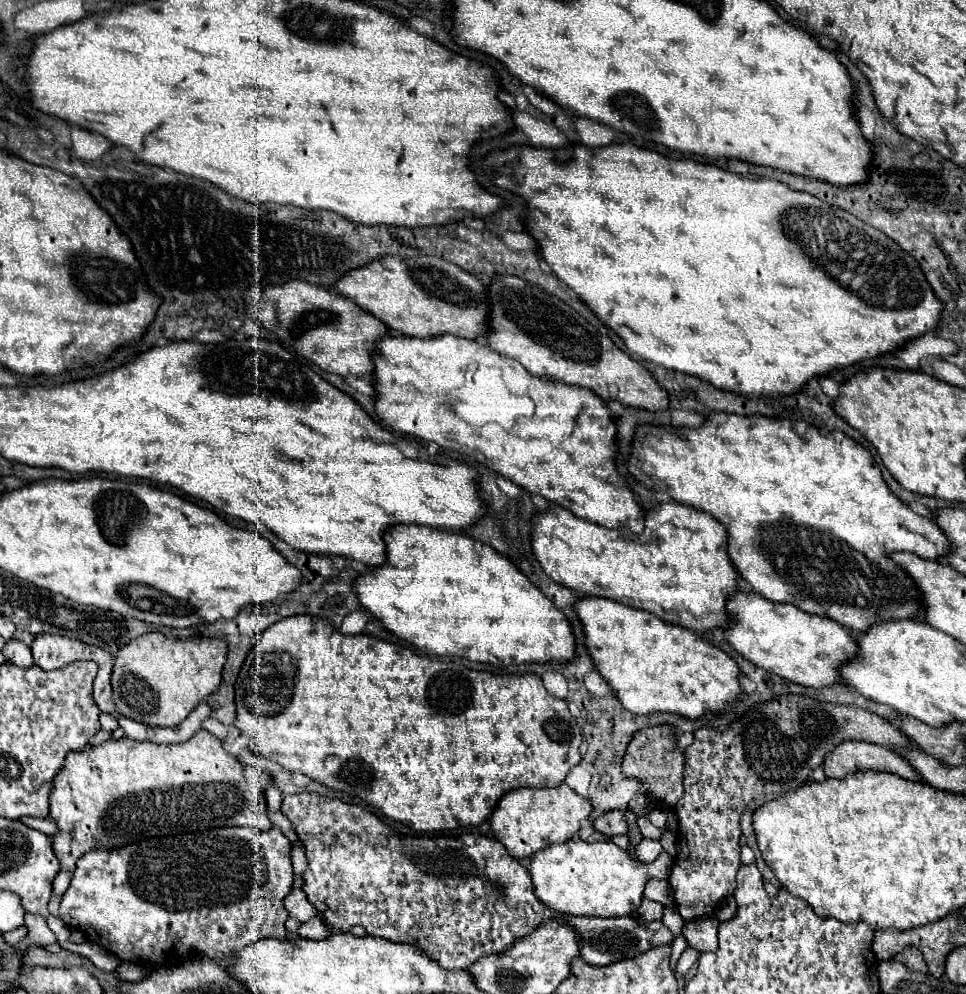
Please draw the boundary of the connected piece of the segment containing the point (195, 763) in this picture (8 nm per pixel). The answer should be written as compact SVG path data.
M199 730L197 736L183 744L137 742L123 736L119 740L107 740L101 746L87 746L81 752L71 752L63 772L55 778L49 796L49 816L59 826L59 832L51 838L55 856L61 862L59 876L53 880L53 894L57 896L65 894L69 888L75 862L97 846L117 848L149 836L211 830L219 826L249 826L257 830L269 830L273 826L267 816L265 794L263 804L257 804L253 794L249 794L249 784L241 762L229 754L223 748L223 742L207 730Z

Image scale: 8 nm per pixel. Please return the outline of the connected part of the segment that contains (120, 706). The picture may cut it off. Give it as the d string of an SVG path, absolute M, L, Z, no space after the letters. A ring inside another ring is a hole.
M145 632L137 636L133 642L123 646L117 652L113 666L113 702L117 712L153 726L175 726L181 724L191 710L197 708L199 702L205 702L213 692L217 692L221 684L221 670L227 660L227 640L225 638L199 638L199 640L171 640L161 632Z

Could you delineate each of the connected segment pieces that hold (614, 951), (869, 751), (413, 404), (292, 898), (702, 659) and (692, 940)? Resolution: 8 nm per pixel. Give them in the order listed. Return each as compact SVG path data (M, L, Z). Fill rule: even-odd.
M567 916L567 920L577 926L577 932L583 940L583 960L591 966L609 966L623 958L633 958L637 954L643 954L649 948L673 942L671 930L667 926L663 926L661 922L645 922L645 920L633 918L633 916L621 916L621 918Z
M843 742L835 750L825 756L823 770L827 778L845 778L855 770L879 770L891 772L907 780L921 780L919 774L907 766L903 758L899 758L893 750L883 748L879 744L867 742Z
M451 334L423 340L383 336L375 342L371 360L375 412L385 426L471 456L479 464L485 462L487 468L511 480L519 488L567 508L581 520L589 520L605 528L627 526L635 534L643 532L643 512L613 464L615 420L605 402L591 390L555 382L551 378L531 376L517 360L497 354L477 340L457 338Z
M293 890L287 898L285 898L285 908L289 910L291 918L299 920L299 922L307 922L311 918L315 918L319 912L315 912L313 904L307 900L303 890Z
M583 596L575 602L575 614L585 630L585 646L589 656L593 658L597 672L611 686L613 696L619 700L619 704L633 714L675 712L687 718L701 718L705 714L727 710L727 706L741 696L737 682L737 676L741 672L735 660L683 626L667 624L651 612L623 606L615 600L591 596Z
M715 916L699 918L697 922L689 922L683 926L683 936L687 938L691 948L697 948L701 952L715 950L717 948L717 926L719 926L719 920Z

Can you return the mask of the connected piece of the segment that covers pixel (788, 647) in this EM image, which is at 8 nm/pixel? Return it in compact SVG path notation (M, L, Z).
M735 592L729 600L727 600L727 624L721 626L725 640L749 662L753 662L755 666L769 670L781 678L787 678L795 684L801 686L811 686L811 688L823 688L829 686L833 682L839 682L839 674L837 674L837 666L843 664L845 660L853 658L857 646L855 640L851 638L851 634L837 624L835 620L817 616L817 614L809 614L799 610L795 604L779 604L779 602L771 602L767 598L761 598L753 592Z

